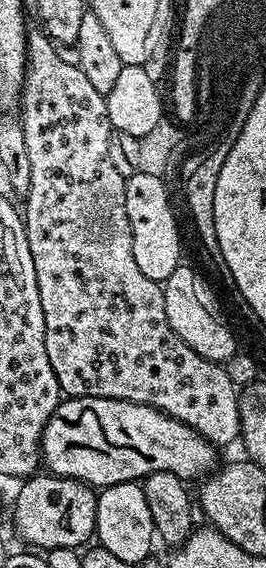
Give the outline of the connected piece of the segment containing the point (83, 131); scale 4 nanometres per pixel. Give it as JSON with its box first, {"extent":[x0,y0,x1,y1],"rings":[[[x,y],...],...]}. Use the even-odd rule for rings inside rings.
{"extent":[20,29,242,449],"rings":[[[41,29],[31,30],[26,36],[26,76],[24,77],[24,85],[22,86],[22,94],[20,96],[20,108],[22,107],[22,115],[20,114],[20,122],[24,131],[24,142],[28,149],[28,158],[31,162],[31,185],[28,188],[28,193],[24,198],[24,222],[26,224],[26,236],[28,237],[28,249],[32,253],[32,265],[36,265],[36,289],[40,289],[40,309],[44,309],[44,346],[48,348],[48,362],[52,364],[52,373],[56,373],[56,381],[60,385],[63,396],[79,399],[80,397],[100,397],[101,399],[115,399],[116,401],[128,401],[129,403],[139,403],[140,405],[148,405],[156,408],[157,411],[162,411],[166,415],[172,416],[176,421],[180,421],[184,425],[188,425],[196,433],[200,433],[200,437],[204,437],[209,443],[214,444],[215,448],[222,449],[230,442],[237,440],[242,434],[240,429],[240,409],[238,408],[238,397],[240,394],[239,388],[235,387],[232,377],[228,377],[225,366],[220,363],[213,363],[204,357],[200,357],[200,353],[196,353],[196,349],[184,345],[184,341],[180,341],[180,337],[176,337],[176,333],[168,325],[168,313],[164,313],[164,293],[162,292],[162,284],[152,281],[148,277],[144,277],[144,273],[140,273],[140,268],[136,266],[136,256],[132,254],[132,225],[128,221],[128,205],[126,204],[126,180],[114,168],[112,160],[110,160],[108,141],[110,140],[110,118],[108,117],[108,105],[106,104],[106,96],[96,93],[88,77],[84,77],[84,73],[79,69],[77,62],[65,59],[61,55],[59,44],[55,43],[45,31]]]}

